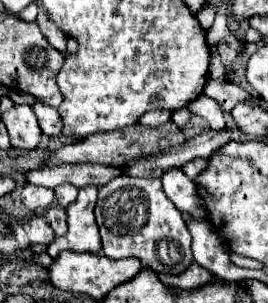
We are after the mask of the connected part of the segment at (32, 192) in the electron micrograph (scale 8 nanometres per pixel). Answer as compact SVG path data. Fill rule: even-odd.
M25 185L23 193L21 193L21 201L29 211L43 211L53 203L53 191L45 189L45 187L37 187L37 185Z

